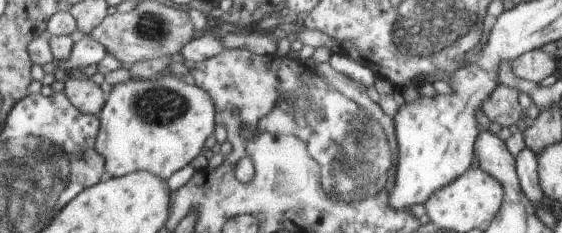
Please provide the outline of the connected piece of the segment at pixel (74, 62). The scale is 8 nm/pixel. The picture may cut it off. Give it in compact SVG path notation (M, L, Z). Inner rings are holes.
M85 35L73 46L72 55L68 59L59 60L55 58L55 62L52 63L54 66L60 66L68 71L100 64L105 60L108 53L108 48L103 43L95 40L91 35Z

